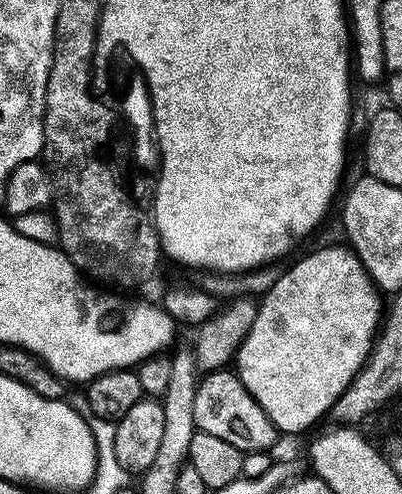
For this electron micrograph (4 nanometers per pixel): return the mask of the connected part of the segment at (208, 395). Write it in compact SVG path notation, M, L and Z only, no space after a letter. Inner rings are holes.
M233 371L212 372L199 383L195 402L195 422L197 431L213 434L223 442L236 446L243 454L274 450L280 433L272 418L264 414L260 402L244 386L242 379Z

